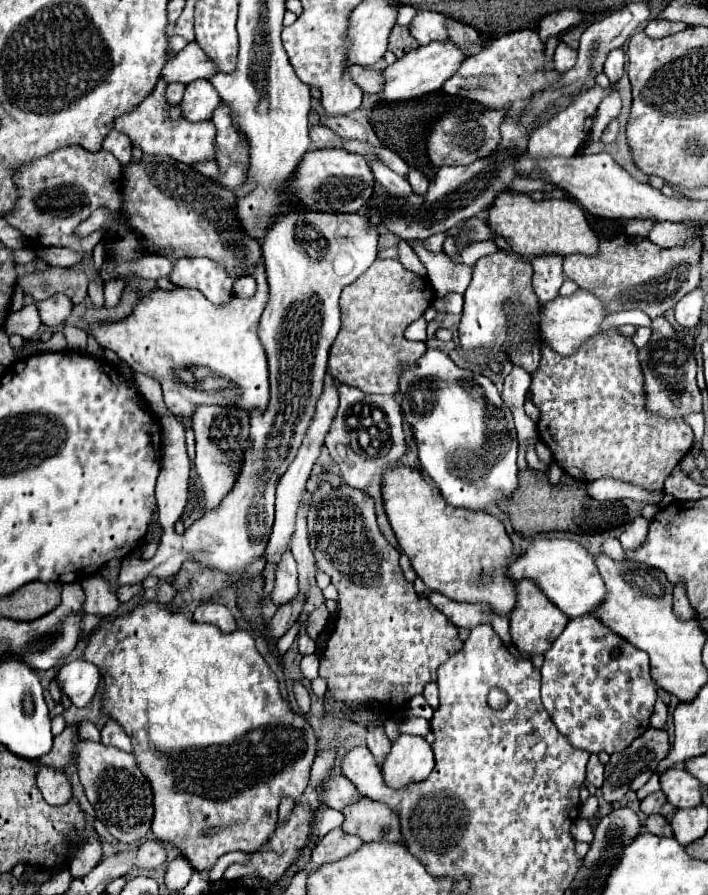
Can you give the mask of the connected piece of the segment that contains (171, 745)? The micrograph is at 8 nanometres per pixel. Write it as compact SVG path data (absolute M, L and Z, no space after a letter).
M144 603L138 605L132 613L118 617L116 621L102 621L98 631L92 633L84 657L86 661L94 663L106 681L106 691L104 691L104 701L102 701L102 711L108 713L112 719L116 719L132 739L132 753L138 759L140 769L152 783L152 793L154 793L154 821L152 821L152 833L158 841L162 843L172 843L188 861L194 869L212 869L212 865L230 851L248 851L254 853L260 847L264 847L278 821L278 805L282 799L294 799L298 801L308 787L308 777L310 777L310 767L316 757L316 735L310 723L298 713L292 711L290 703L280 695L280 685L274 675L274 671L268 667L264 657L256 651L256 641L254 637L244 631L236 629L234 633L220 633L218 627L208 625L208 623L194 623L186 619L180 613L170 613L162 609L158 603Z

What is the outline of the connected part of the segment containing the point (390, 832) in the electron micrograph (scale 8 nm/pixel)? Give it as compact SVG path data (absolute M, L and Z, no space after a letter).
M362 799L354 805L344 807L342 829L362 841L402 841L398 815L384 803Z

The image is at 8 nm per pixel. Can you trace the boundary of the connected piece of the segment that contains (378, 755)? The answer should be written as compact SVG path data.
M378 725L378 727L374 727L374 729L368 729L366 741L368 741L368 749L370 749L370 753L374 755L378 767L382 767L386 755L390 753L390 747L392 747L392 743L388 741L388 737L384 735L384 727Z

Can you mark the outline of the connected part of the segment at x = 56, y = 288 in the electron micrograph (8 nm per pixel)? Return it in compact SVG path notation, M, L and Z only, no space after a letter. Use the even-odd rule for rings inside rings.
M50 267L44 273L36 273L36 271L24 273L18 283L24 289L24 293L30 293L36 301L44 301L54 293L64 293L72 299L72 303L78 305L88 295L86 273L62 269L62 267Z

